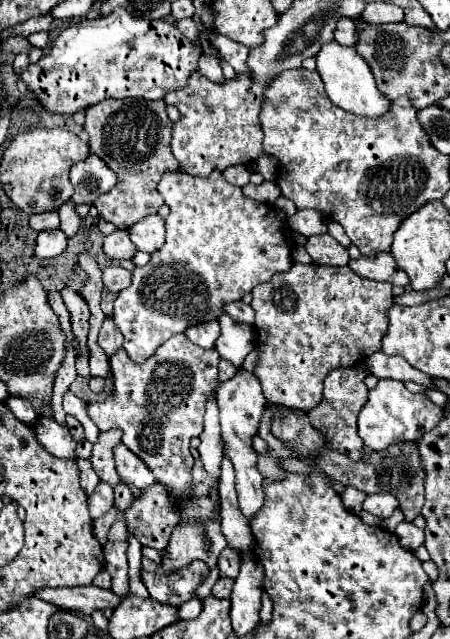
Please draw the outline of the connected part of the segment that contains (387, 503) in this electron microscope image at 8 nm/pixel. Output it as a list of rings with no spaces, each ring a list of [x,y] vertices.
[[[370,494],[364,500],[364,510],[382,518],[388,518],[396,510],[396,506],[398,506],[398,500],[392,494]]]

